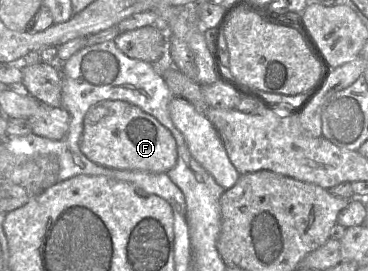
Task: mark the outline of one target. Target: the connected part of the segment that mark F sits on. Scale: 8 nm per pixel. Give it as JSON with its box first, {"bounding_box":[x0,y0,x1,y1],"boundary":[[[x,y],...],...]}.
{"bounding_box":[80,100,178,173],"boundary":[[[120,100],[101,101],[89,108],[80,150],[90,161],[106,168],[152,173],[167,173],[178,156],[176,141],[167,128],[137,106]]]}

